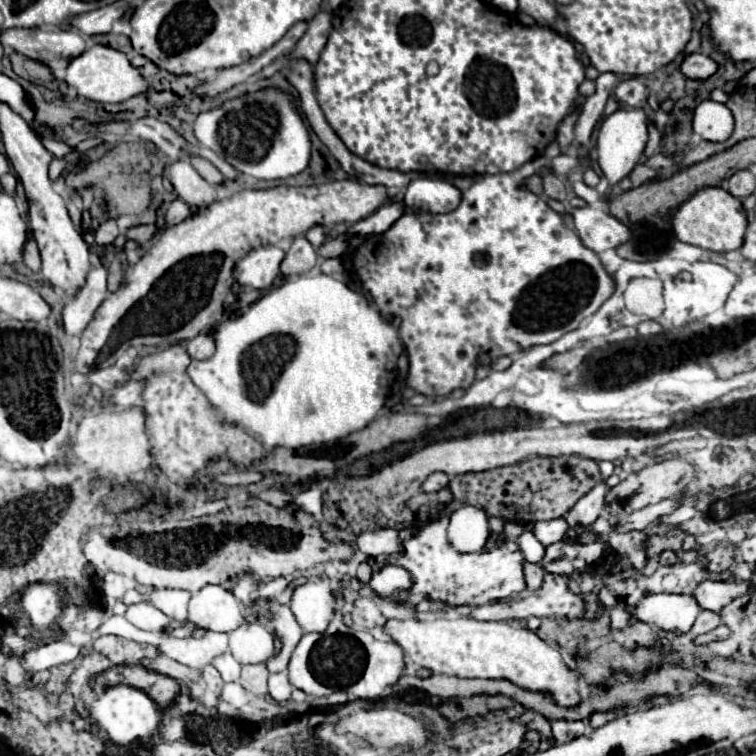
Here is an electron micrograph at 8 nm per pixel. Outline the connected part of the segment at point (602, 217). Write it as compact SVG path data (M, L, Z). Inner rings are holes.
M590 206L584 208L568 208L572 228L578 234L580 242L596 252L610 250L620 246L620 242L628 240L628 228L620 226L616 218L612 218L604 210L594 210Z

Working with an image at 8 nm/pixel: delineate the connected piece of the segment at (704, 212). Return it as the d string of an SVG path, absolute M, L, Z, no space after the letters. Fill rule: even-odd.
M720 186L700 188L672 212L674 236L698 248L706 248L714 252L738 250L744 240L744 230L746 230L746 216L744 216L742 202Z

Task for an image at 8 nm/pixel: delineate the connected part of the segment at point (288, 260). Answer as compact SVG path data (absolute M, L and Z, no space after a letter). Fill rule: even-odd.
M296 236L280 264L280 270L284 276L302 274L302 272L308 272L316 262L318 262L318 254L314 246L306 240L306 236Z

